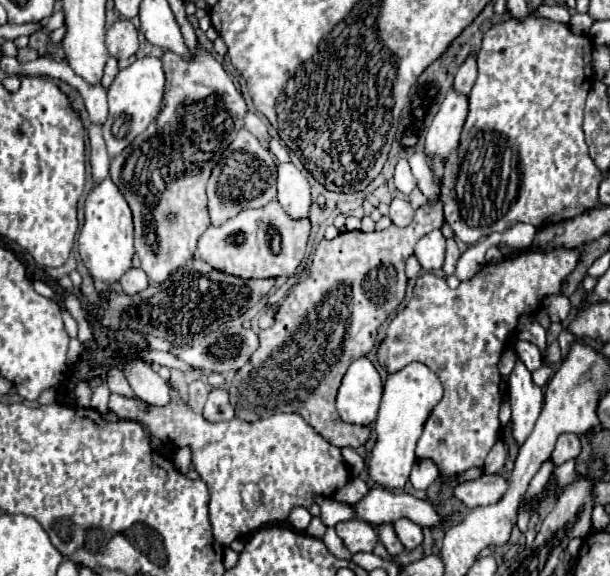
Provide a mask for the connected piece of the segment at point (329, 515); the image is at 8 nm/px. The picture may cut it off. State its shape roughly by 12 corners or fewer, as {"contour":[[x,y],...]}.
{"contour":[[320,500],[320,520],[334,528],[338,522],[354,518],[348,504]]}

